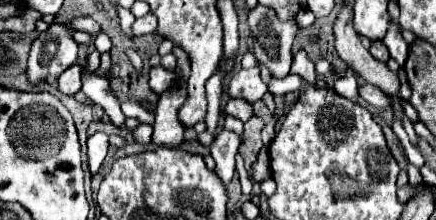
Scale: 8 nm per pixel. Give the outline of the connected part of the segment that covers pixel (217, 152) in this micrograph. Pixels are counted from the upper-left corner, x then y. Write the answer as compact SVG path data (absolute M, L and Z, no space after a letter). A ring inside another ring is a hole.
M225 129L219 135L215 135L215 143L211 145L211 155L217 163L215 173L225 185L229 185L231 177L235 175L235 155L237 155L239 143L241 143L239 135L235 131Z

